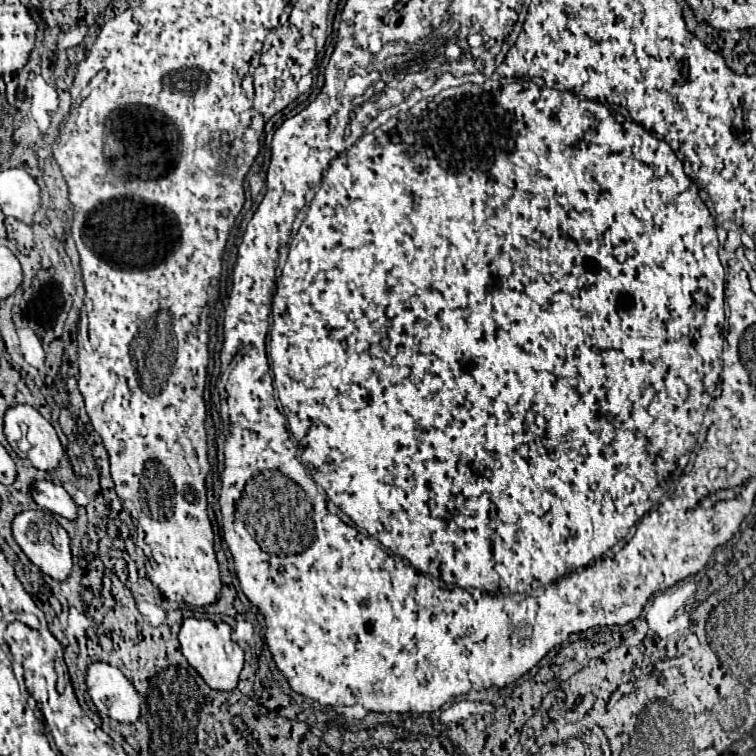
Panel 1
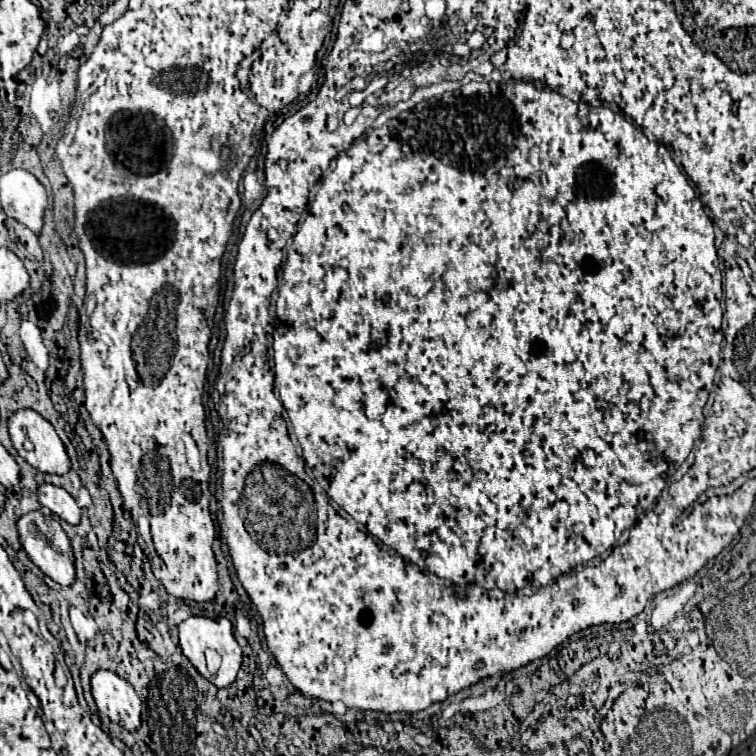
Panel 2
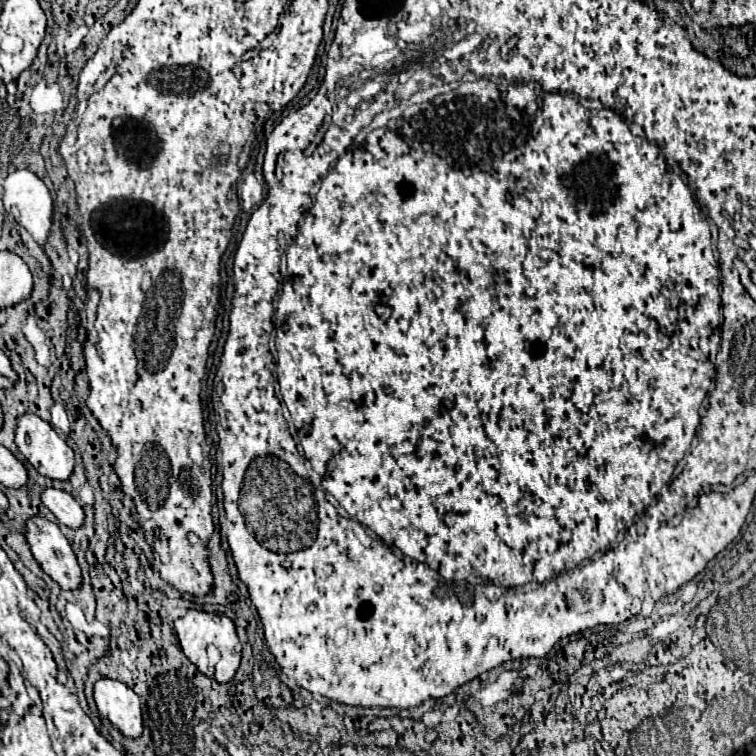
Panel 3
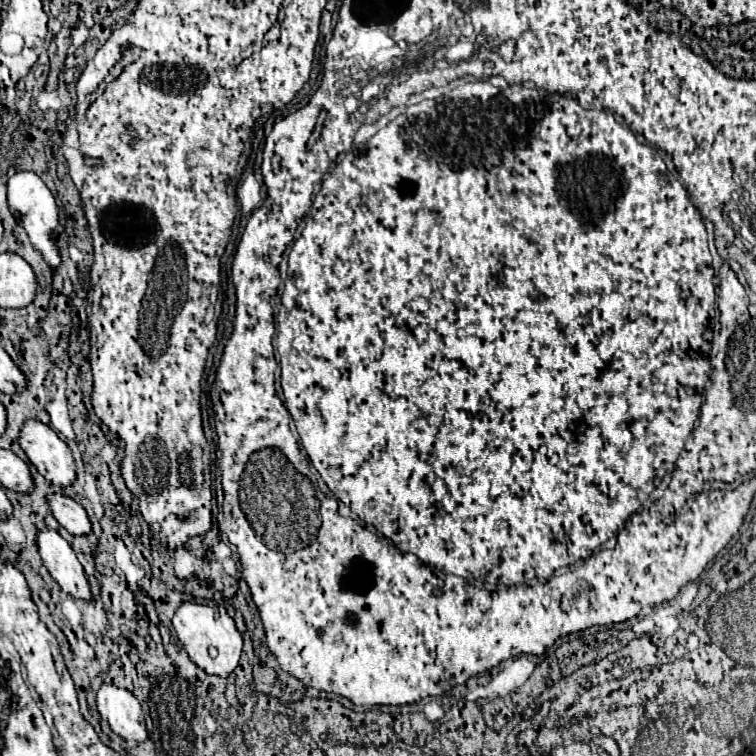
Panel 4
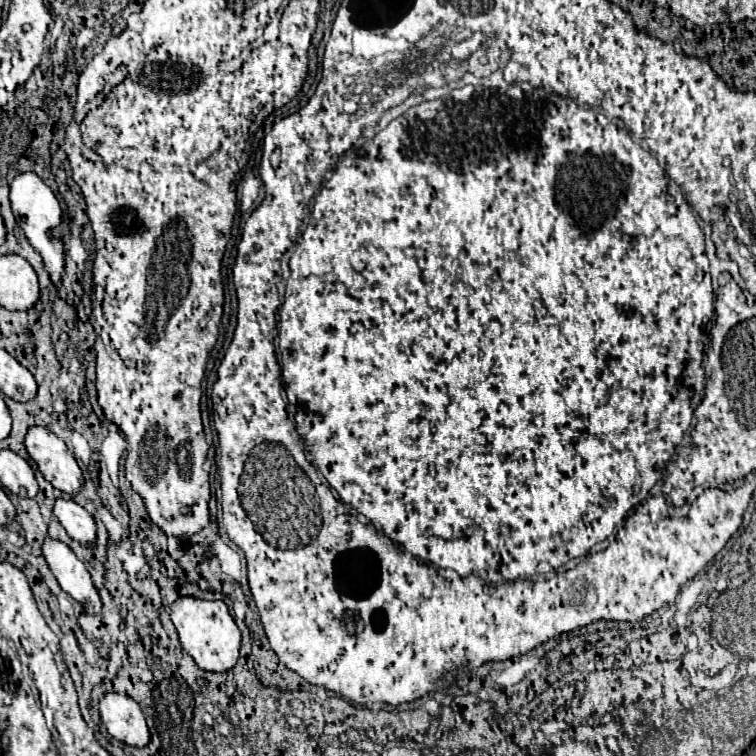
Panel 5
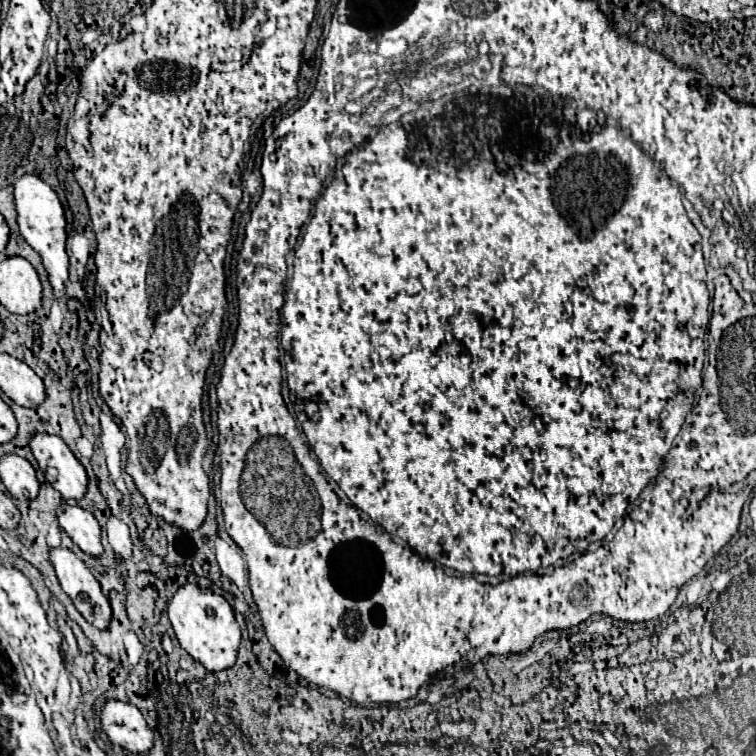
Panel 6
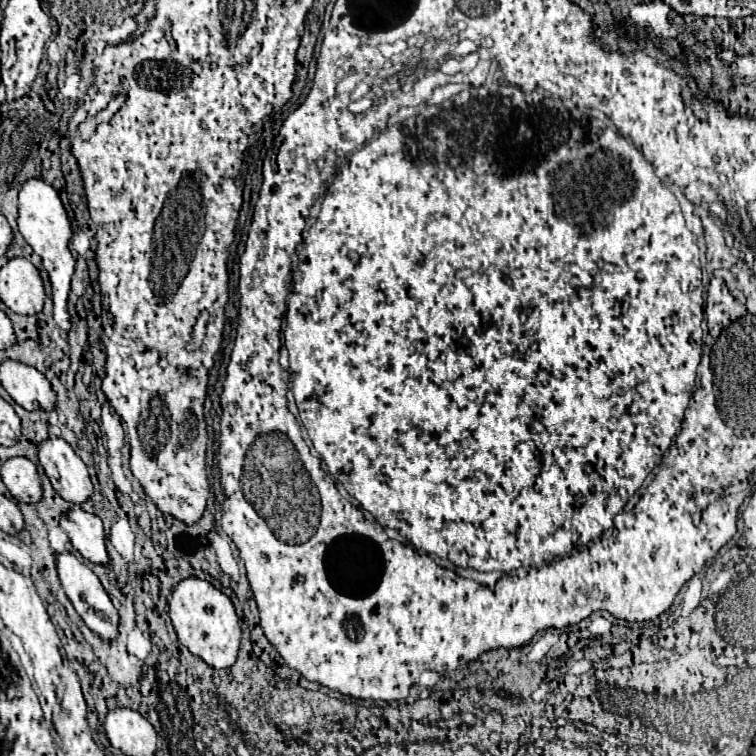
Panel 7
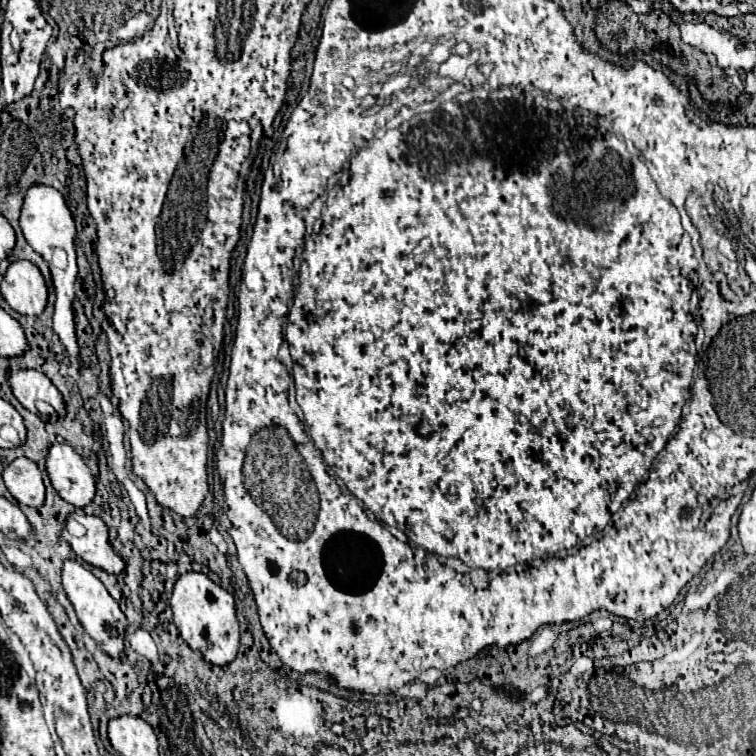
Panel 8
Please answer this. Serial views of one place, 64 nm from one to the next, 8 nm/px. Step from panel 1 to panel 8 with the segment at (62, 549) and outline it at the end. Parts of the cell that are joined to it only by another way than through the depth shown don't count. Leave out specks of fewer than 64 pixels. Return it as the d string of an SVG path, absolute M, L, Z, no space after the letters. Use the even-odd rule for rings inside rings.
M66 560L64 562L62 584L64 584L64 590L66 590L70 602L72 602L74 610L76 610L76 616L78 616L80 624L88 632L88 636L110 658L116 658L116 660L124 658L124 632L128 628L128 618L120 610L118 602L108 594L108 590L104 588L104 584L90 570L86 570L82 564L78 564L76 560Z

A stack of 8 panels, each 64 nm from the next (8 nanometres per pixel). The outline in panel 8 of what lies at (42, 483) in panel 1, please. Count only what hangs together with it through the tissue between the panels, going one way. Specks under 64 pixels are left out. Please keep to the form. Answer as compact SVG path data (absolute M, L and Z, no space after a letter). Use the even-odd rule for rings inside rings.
M82 510L74 512L74 520L84 526L84 536L72 536L68 528L64 526L64 540L70 544L70 548L90 566L96 566L108 574L122 574L126 570L126 560L116 554L114 546L108 538L108 528L98 516L86 516Z

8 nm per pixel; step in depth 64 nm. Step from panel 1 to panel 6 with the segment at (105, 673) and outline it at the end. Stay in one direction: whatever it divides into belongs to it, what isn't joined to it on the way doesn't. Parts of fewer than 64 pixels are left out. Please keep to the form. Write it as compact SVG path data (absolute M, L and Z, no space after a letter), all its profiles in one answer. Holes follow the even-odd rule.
M110 700L102 710L102 728L112 744L132 754L144 754L154 746L154 732L140 710L128 702Z

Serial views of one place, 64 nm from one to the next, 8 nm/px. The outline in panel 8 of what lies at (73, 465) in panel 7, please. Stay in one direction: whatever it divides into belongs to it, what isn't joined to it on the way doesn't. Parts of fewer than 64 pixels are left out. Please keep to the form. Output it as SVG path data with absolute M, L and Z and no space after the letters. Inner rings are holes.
M54 444L46 456L46 472L56 492L76 508L94 500L96 482L90 468L68 444Z

